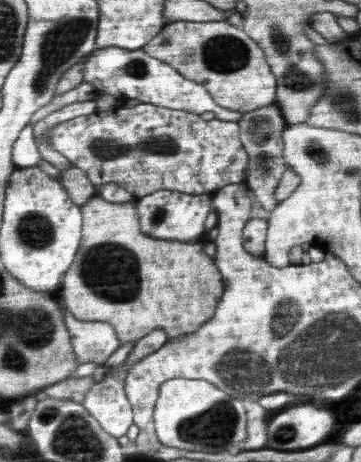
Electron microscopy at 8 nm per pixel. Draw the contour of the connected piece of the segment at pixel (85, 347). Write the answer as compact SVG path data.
M59 290L55 293L55 296L60 309L62 309L62 313L64 313L64 323L66 323L66 329L70 333L71 345L74 353L76 353L76 359L80 361L80 364L95 362L102 366L108 357L120 348L118 339L116 338L116 331L114 331L112 325L100 321L78 321L64 307L64 300L62 300Z

